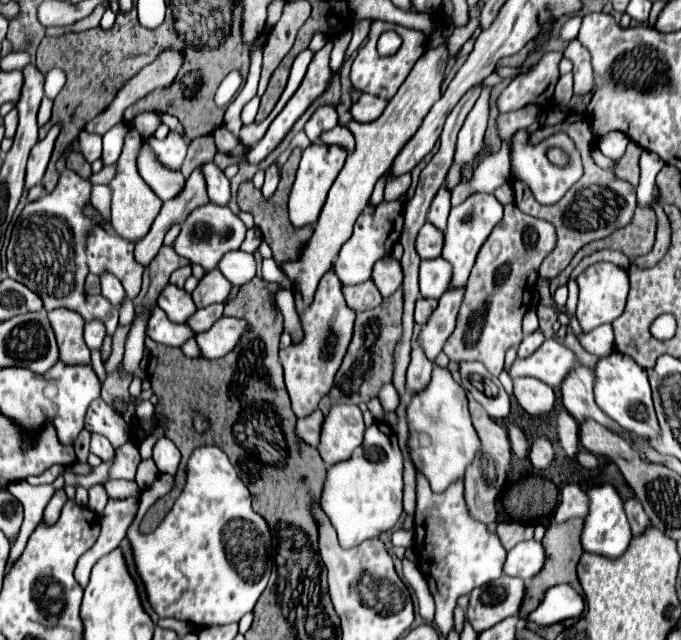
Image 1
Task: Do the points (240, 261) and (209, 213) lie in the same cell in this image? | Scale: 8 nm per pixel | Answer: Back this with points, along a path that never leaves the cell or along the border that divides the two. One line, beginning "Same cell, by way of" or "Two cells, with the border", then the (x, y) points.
Two cells, with the border (216, 269), (216, 266), (219, 265), (220, 260), (223, 259), (224, 254), (227, 254), (231, 251), (238, 251), (240, 249)

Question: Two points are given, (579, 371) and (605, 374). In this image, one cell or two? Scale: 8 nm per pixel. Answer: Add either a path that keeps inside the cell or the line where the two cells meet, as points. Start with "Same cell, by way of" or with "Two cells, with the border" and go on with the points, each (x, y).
Two cells, with the border (594, 370), (594, 396), (597, 407), (600, 407), (600, 410), (606, 416), (609, 416), (609, 419), (613, 420), (613, 423), (618, 423), (621, 429)

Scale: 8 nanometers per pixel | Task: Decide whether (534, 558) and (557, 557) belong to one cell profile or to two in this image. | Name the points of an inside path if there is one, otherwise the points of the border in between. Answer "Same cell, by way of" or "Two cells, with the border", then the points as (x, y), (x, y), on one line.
Two cells, with the border (527, 583), (532, 581), (532, 578), (542, 571), (544, 562), (547, 560), (547, 554), (541, 541)

